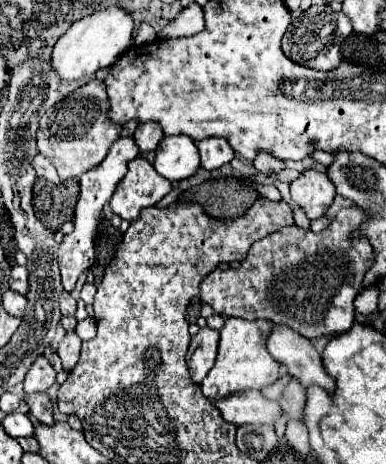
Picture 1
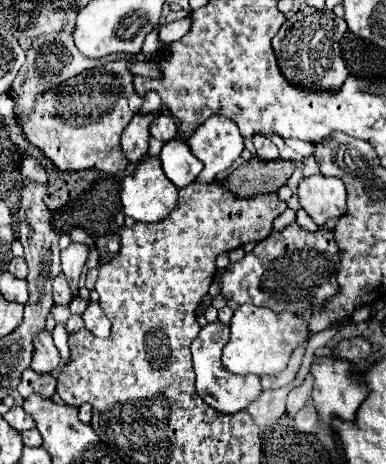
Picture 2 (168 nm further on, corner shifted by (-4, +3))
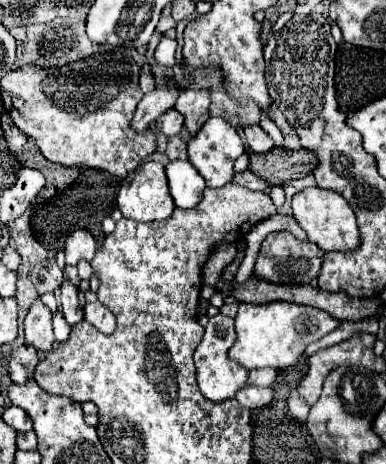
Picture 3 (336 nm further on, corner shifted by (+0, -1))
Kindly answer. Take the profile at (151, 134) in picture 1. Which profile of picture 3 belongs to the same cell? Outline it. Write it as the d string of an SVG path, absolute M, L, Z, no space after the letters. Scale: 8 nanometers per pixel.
M168 109L158 121L156 121L156 127L158 131L162 131L164 135L172 137L172 135L178 135L184 127L184 115L176 109Z

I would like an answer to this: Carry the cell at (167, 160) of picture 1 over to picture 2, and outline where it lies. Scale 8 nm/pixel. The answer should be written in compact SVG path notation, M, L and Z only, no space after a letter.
M178 139L164 143L162 153L160 153L160 161L162 161L164 173L170 177L170 181L176 187L184 187L184 185L194 183L194 179L198 177L198 173L204 167L202 161L198 157L194 157L188 143L178 141Z

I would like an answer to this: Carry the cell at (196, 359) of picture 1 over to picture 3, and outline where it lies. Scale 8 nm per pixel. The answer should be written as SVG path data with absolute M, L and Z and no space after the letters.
M222 313L210 317L208 325L206 325L206 333L204 339L200 341L200 345L194 351L194 365L196 365L196 379L198 379L198 387L202 391L204 397L208 397L210 401L218 403L224 399L230 399L236 395L236 391L246 385L248 379L248 369L244 369L238 361L228 357L228 349L234 345L236 341L236 329L234 329L234 319L226 317Z

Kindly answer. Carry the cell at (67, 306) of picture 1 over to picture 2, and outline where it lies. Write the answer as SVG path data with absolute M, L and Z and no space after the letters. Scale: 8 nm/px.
M60 273L54 279L54 301L56 301L56 305L70 305L72 299L74 299L74 293L72 293L66 277Z

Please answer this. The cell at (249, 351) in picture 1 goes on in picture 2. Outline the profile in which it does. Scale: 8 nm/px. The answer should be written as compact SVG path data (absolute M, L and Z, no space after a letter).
M242 305L234 311L230 321L230 341L222 353L222 365L226 371L236 375L254 373L276 375L286 369L290 353L308 339L308 325L288 311L274 313L270 309L256 309L254 305Z

